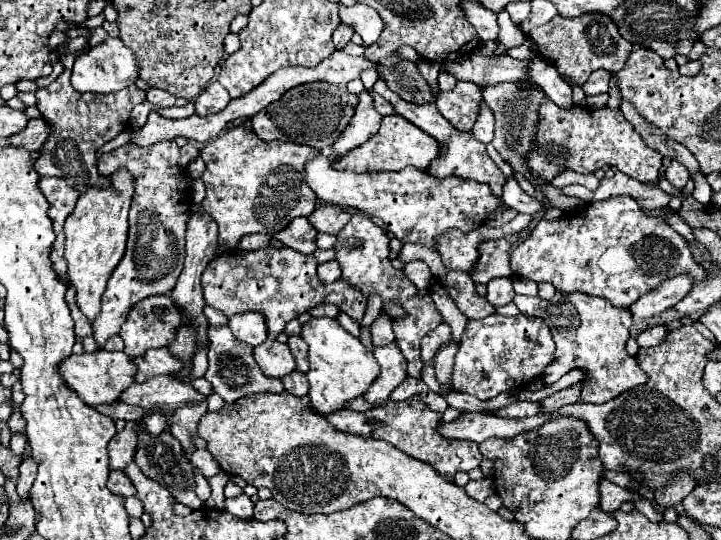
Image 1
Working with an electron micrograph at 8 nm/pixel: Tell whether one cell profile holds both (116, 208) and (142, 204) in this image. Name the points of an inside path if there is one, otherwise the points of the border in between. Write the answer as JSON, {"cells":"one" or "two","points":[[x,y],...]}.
{"cells":"two","points":[[119,263],[125,255],[128,240],[128,213],[134,196],[134,178],[126,168],[118,169],[114,174],[108,176]]}

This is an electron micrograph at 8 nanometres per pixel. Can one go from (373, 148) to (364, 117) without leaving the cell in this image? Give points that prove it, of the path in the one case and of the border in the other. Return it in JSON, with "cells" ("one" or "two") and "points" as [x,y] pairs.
{"cells":"two","points":[[346,154],[355,146],[360,146],[369,138],[372,138],[373,134],[379,131],[381,120],[384,117]]}

